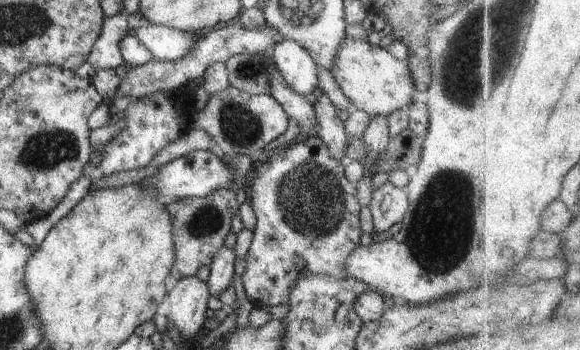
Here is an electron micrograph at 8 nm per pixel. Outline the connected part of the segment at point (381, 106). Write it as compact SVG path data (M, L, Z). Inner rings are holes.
M345 38L338 47L335 65L329 71L352 108L364 110L370 117L388 116L393 110L408 108L419 98L407 62L396 59L383 46L372 45L367 39Z

